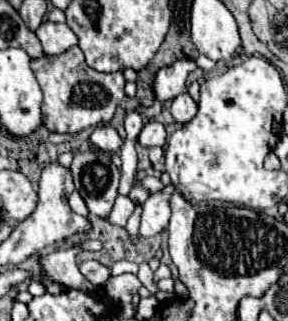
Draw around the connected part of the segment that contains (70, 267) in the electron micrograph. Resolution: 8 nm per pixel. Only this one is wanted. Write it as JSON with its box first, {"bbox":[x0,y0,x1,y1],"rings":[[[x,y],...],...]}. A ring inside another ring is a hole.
{"bbox":[40,239,102,293],"rings":[[[86,239],[78,245],[72,247],[60,247],[54,249],[46,255],[40,255],[40,265],[42,265],[42,275],[48,281],[56,281],[56,277],[62,281],[62,285],[72,287],[72,289],[80,289],[86,293],[96,291],[96,287],[92,283],[88,283],[84,279],[84,275],[78,269],[76,257],[82,251],[100,251],[102,249],[102,241],[100,239]]]}

